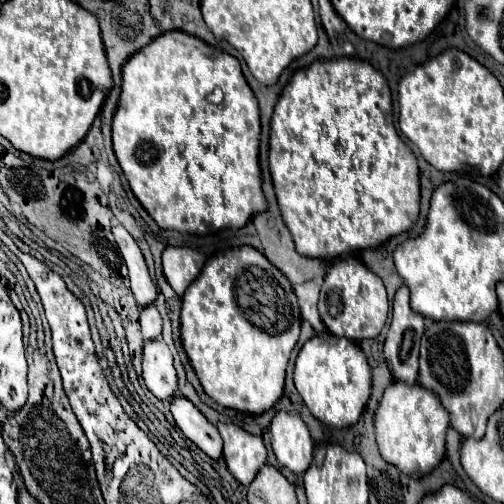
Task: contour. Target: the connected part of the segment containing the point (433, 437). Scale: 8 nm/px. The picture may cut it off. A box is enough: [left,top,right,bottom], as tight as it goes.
[374,381,449,479]

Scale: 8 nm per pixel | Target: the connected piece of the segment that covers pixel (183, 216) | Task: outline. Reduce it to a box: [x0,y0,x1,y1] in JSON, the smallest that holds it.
[112,31,268,235]

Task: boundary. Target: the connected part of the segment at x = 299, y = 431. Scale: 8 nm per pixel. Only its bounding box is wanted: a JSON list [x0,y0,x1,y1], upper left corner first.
[270,411,314,473]

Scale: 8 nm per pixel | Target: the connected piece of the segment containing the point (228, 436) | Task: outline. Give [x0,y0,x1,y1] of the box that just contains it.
[216,423,268,485]

